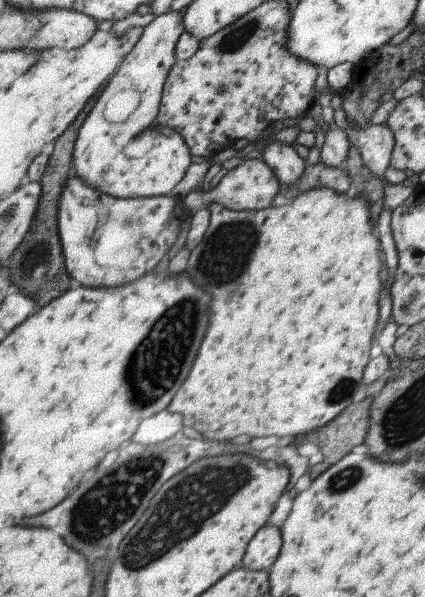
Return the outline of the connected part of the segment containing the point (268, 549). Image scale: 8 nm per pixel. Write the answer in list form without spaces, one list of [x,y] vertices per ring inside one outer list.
[[[263,526],[249,542],[240,566],[249,571],[265,571],[275,563],[282,546],[279,530]]]

